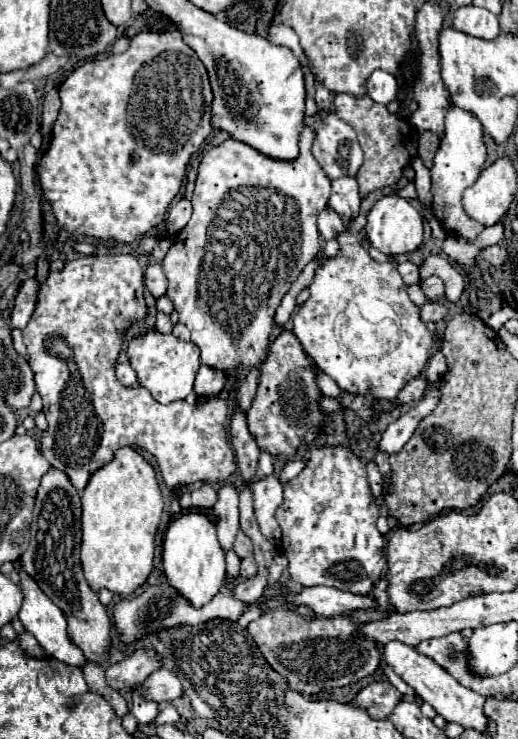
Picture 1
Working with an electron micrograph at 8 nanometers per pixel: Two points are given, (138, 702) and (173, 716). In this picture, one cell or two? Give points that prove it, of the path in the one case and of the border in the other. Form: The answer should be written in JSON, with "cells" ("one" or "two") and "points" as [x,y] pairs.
{"cells":"two","points":[[151,723],[152,720],[157,716],[157,713],[159,713],[161,705]]}

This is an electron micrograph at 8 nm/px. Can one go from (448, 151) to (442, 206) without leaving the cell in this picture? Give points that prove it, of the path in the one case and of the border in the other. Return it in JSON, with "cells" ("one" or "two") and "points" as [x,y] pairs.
{"cells":"one","points":[[454,168]]}

